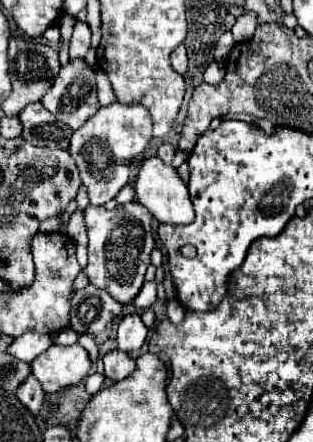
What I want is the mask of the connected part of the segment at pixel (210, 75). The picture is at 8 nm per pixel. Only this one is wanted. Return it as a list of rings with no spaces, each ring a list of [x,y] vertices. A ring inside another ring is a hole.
[[[214,61],[205,69],[205,81],[215,85],[215,83],[219,83],[219,79],[223,79],[224,74],[225,66]]]

